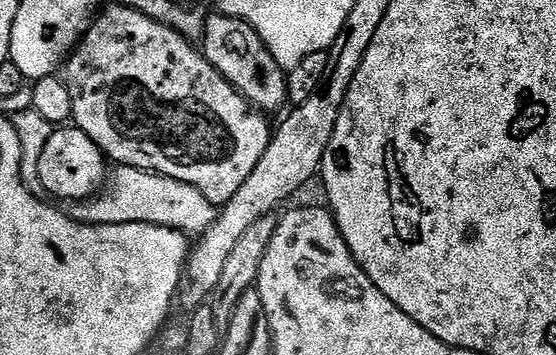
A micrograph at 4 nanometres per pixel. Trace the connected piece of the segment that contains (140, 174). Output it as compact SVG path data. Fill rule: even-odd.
M121 166L116 171L114 176L112 173L107 187L100 194L92 199L66 203L63 208L65 215L79 221L80 224L139 222L174 228L177 232L186 234L206 232L217 220L218 205L211 203L199 190L195 190L195 186L187 186L187 182L167 178L157 172L145 172L142 168Z

